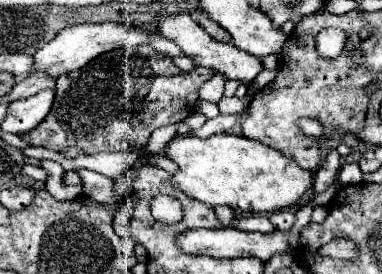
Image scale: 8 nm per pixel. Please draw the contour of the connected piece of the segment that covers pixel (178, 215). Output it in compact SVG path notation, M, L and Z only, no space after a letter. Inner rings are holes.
M158 195L152 199L152 215L162 223L178 223L182 219L182 205L176 197Z

